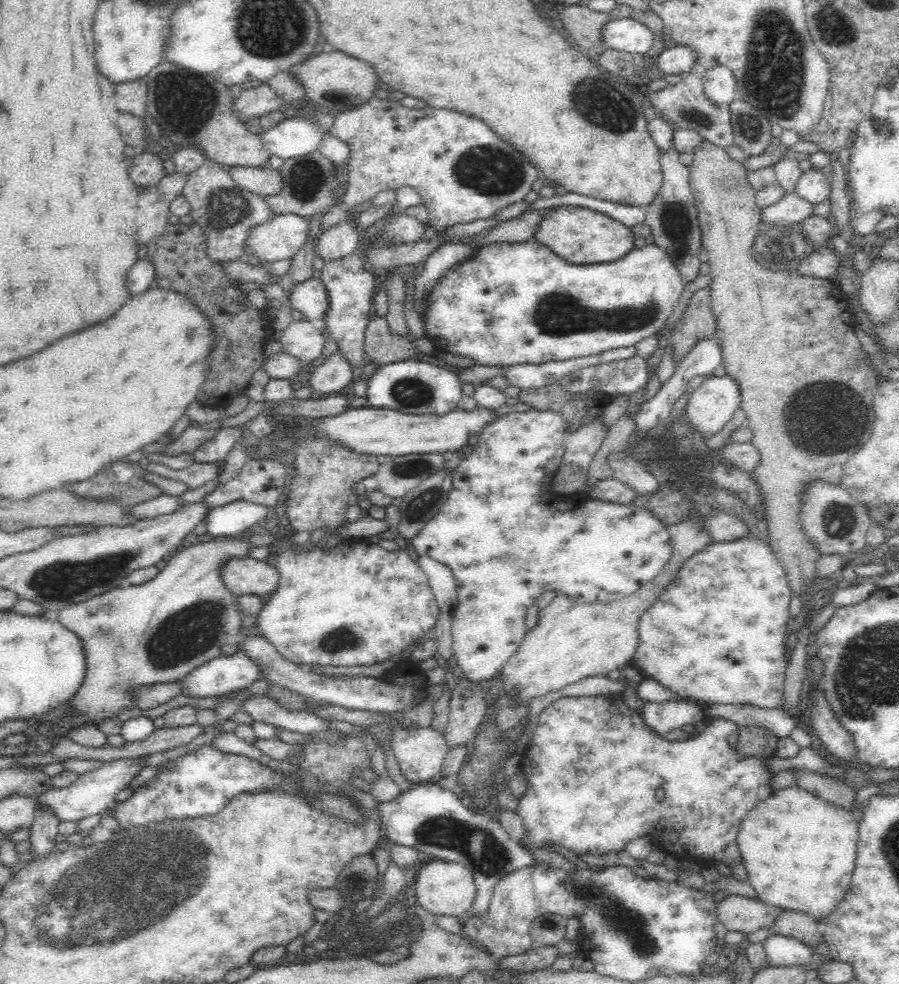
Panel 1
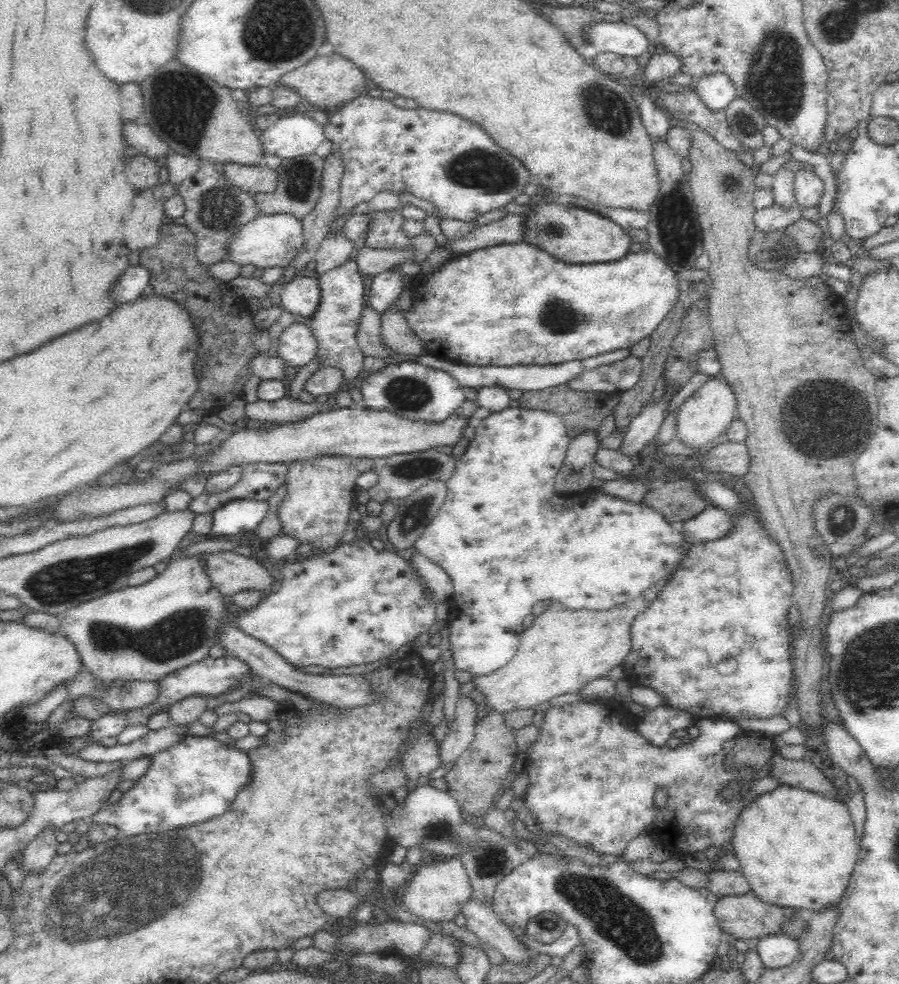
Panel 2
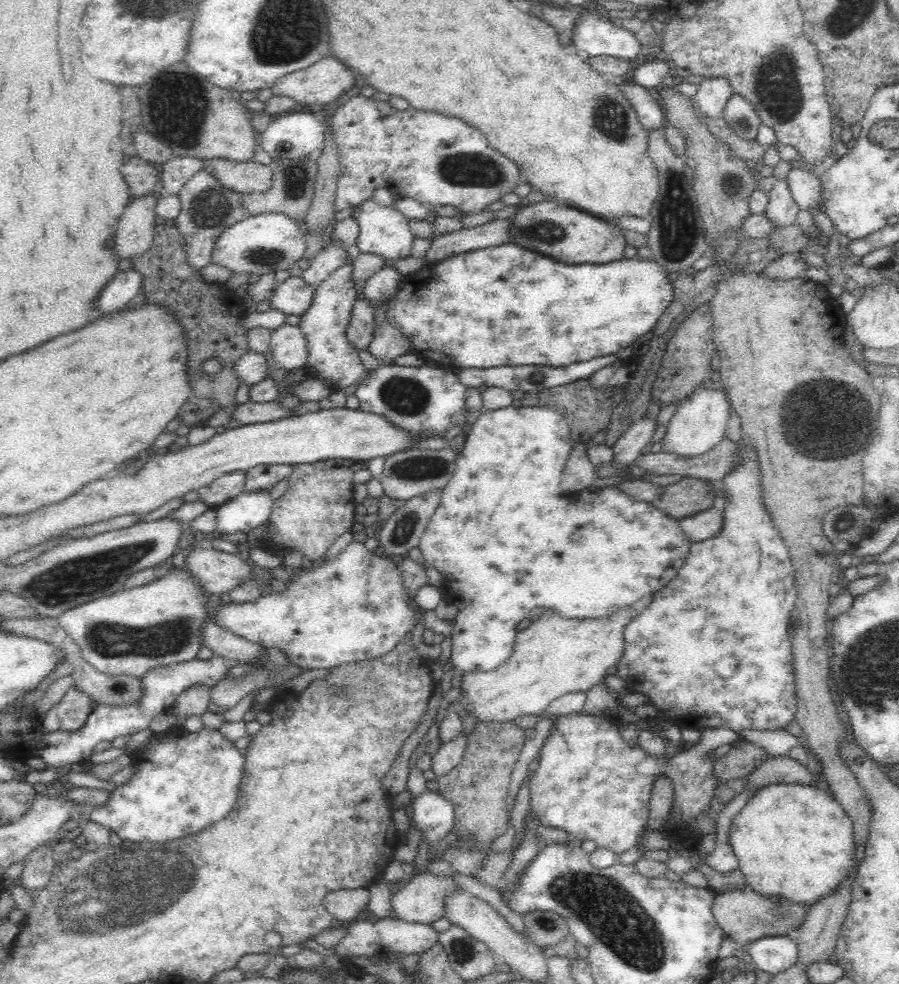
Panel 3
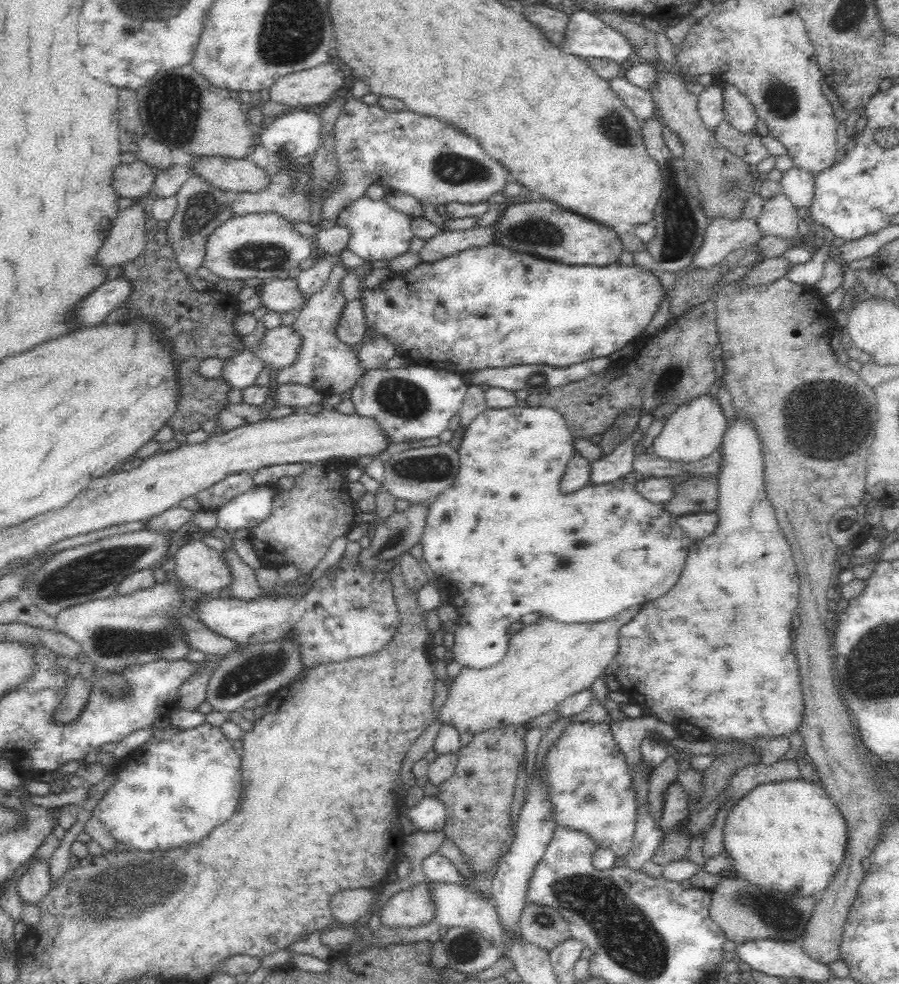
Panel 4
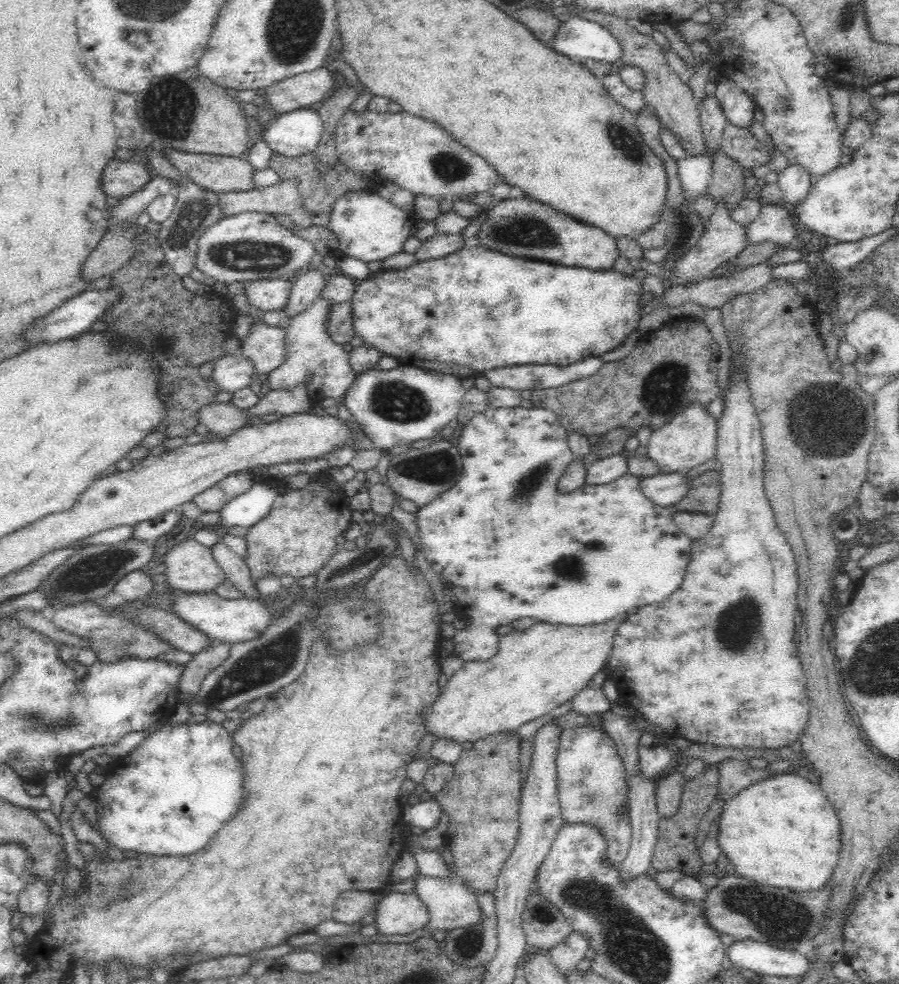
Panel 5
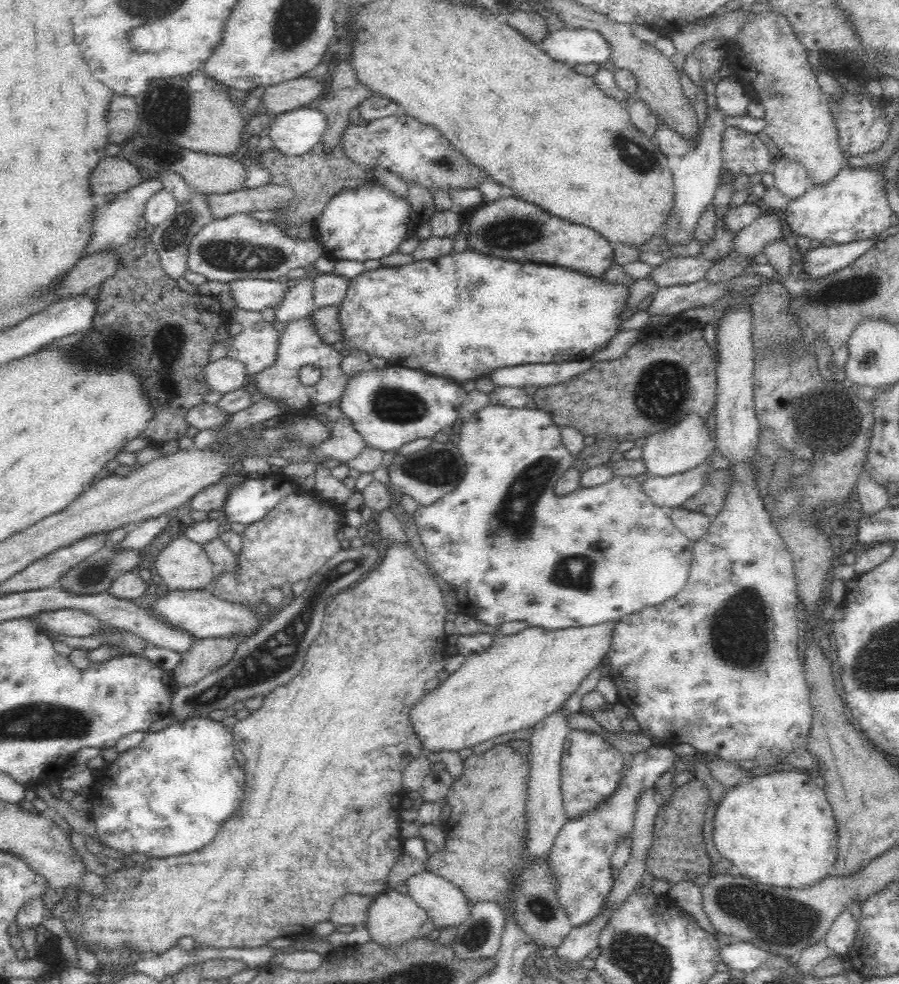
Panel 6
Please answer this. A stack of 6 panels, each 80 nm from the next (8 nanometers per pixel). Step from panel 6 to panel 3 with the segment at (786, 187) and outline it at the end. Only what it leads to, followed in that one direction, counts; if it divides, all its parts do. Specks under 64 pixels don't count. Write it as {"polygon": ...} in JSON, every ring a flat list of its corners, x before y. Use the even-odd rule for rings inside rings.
{"polygon":[[802,166,791,168,785,181,799,210,818,207,821,199,821,180,816,170]]}

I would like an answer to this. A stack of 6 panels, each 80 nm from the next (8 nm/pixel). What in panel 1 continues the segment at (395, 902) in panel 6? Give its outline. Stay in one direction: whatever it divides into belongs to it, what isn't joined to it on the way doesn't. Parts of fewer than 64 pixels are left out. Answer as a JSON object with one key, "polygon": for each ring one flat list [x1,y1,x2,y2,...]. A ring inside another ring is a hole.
{"polygon":[[436,859,422,865,416,876,416,902,434,916,457,916,465,918,474,904,476,884,473,874,457,862]]}

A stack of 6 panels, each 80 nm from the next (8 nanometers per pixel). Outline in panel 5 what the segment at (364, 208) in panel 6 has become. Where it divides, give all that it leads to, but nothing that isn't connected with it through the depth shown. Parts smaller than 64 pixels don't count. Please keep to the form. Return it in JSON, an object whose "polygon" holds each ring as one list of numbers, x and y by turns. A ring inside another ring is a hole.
{"polygon":[[366,190,347,192,337,198,330,209,328,224,325,227,338,237,337,253,363,260,366,264,372,262,372,260,383,261,392,254,402,252,403,244,413,236,413,224,416,221,413,212,394,206,388,199,382,198,374,192]]}

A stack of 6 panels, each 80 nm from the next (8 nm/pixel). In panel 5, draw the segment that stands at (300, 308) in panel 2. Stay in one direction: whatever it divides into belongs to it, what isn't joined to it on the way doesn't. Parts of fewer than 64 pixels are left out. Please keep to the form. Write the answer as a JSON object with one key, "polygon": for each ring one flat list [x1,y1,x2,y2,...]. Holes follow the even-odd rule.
{"polygon":[[266,279,246,282,244,295,248,297,248,303,254,311,278,311,281,312,288,304,290,292,292,292,293,279]]}

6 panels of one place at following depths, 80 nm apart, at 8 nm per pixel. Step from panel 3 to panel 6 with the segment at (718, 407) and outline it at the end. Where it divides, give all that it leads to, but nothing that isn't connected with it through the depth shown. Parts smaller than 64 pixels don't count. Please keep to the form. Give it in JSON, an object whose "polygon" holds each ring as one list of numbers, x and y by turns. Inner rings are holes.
{"polygon":[[691,413,674,426,666,428,662,432,650,434,643,446,641,458,645,462,645,473,648,477,672,476,672,474,686,472,686,470,702,464,715,450,715,442,710,439,706,421]]}

